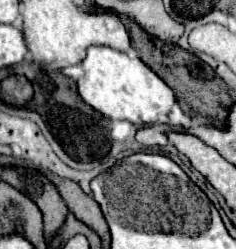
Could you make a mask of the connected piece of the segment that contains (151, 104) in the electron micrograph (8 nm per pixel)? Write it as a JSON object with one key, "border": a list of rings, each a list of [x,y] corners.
{"border":[[[90,45],[80,67],[84,69],[84,75],[76,81],[78,95],[84,99],[84,103],[108,119],[126,119],[134,125],[166,123],[164,119],[172,103],[176,103],[176,97],[172,89],[138,55],[120,53],[118,49],[106,45]]]}

